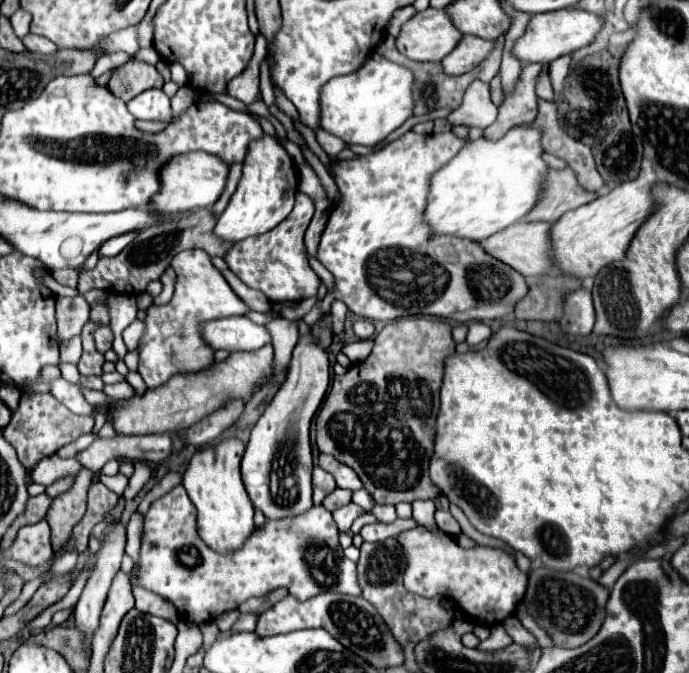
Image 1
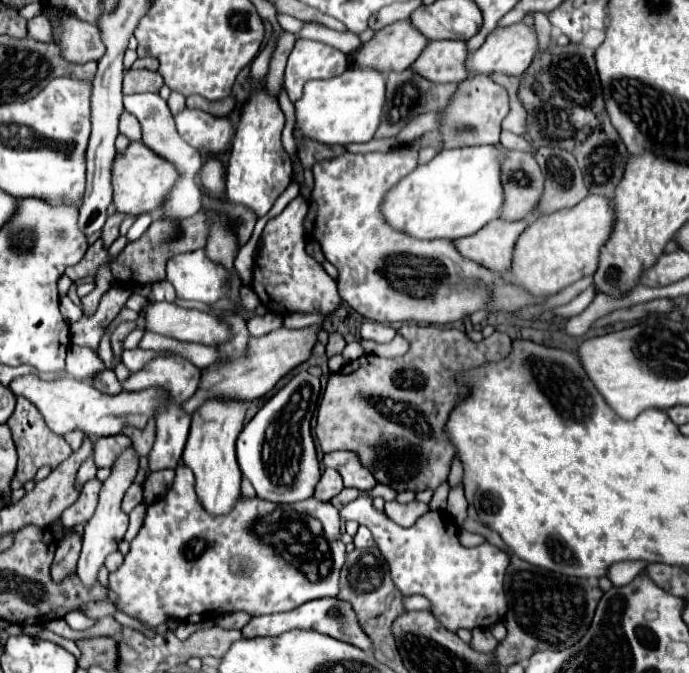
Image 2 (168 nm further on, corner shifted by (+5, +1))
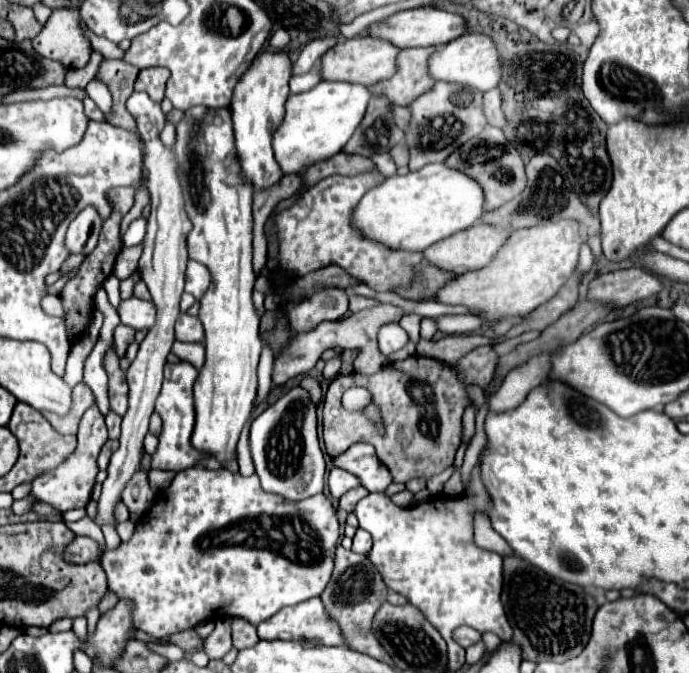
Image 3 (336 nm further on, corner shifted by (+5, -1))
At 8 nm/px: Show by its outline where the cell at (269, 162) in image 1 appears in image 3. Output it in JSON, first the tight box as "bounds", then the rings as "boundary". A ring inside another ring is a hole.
{"bounds":[232,52,290,192],"boundary":[[[262,52],[254,58],[248,72],[238,80],[232,96],[232,122],[236,136],[236,158],[240,176],[254,186],[256,192],[266,190],[282,180],[282,168],[272,152],[272,134],[284,120],[284,104],[290,96],[290,58],[284,52]]]}

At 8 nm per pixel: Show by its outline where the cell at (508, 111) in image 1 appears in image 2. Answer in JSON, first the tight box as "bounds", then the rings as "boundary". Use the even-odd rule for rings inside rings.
{"bounds":[438,76,508,150],"boundary":[[[474,76],[458,82],[456,92],[448,104],[438,112],[440,114],[440,136],[442,150],[462,148],[462,146],[482,146],[496,144],[500,136],[500,122],[508,114],[508,94],[502,86],[492,82],[488,76]]]}

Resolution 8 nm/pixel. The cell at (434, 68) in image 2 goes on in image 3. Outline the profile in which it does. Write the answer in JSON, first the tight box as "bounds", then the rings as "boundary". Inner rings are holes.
{"bounds":[372,48,436,106],"boundary":[[[408,48],[398,56],[398,72],[384,82],[372,86],[372,94],[384,94],[392,104],[408,106],[420,94],[426,94],[436,84],[428,78],[428,54],[432,48]]]}

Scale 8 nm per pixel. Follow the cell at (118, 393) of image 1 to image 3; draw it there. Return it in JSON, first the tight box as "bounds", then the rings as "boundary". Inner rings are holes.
{"bounds":[152,362,204,472],"boundary":[[[169,362],[164,366],[164,380],[160,396],[156,400],[156,412],[162,418],[162,432],[158,436],[158,448],[152,454],[152,468],[158,470],[172,470],[180,472],[184,468],[194,466],[204,454],[196,452],[190,446],[190,436],[192,436],[192,426],[194,426],[194,402],[192,402],[192,386],[196,380],[198,370],[188,362],[171,364]]]}

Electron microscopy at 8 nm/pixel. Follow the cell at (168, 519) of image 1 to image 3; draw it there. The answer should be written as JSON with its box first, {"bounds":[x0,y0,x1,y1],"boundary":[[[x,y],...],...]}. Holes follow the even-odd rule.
{"bounds":[102,466,340,638],"boundary":[[[194,466],[194,468],[186,468],[186,470],[178,472],[176,478],[172,480],[172,484],[166,490],[156,494],[154,506],[136,524],[136,530],[134,530],[134,536],[130,538],[130,542],[120,544],[118,550],[112,550],[112,552],[106,550],[104,552],[102,568],[108,576],[108,590],[114,592],[118,596],[118,600],[132,602],[132,624],[136,626],[136,630],[144,630],[152,638],[162,638],[162,636],[168,636],[168,634],[174,634],[174,632],[180,632],[180,630],[194,628],[198,622],[212,620],[212,612],[216,616],[244,618],[244,620],[248,620],[256,626],[256,624],[260,624],[262,620],[274,616],[278,610],[282,610],[286,606],[294,606],[294,604],[300,604],[308,598],[320,596],[324,592],[324,586],[330,582],[330,576],[332,576],[332,570],[334,570],[334,558],[336,558],[334,552],[336,552],[338,540],[340,540],[338,516],[336,516],[336,508],[334,508],[334,504],[328,496],[316,494],[308,500],[288,502],[282,496],[266,494],[258,484],[256,474],[244,478],[244,476],[228,472],[228,470],[204,470],[200,466]]]}

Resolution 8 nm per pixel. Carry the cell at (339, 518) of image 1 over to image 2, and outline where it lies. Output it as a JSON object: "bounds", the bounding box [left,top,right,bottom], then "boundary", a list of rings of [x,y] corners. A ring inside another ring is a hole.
{"bounds":[340,492,508,630],"boundary":[[[362,492],[354,502],[340,510],[342,520],[356,520],[370,528],[376,546],[390,566],[390,576],[396,588],[408,594],[420,594],[430,600],[430,612],[448,630],[490,626],[504,618],[506,594],[504,572],[508,568],[508,554],[492,544],[464,548],[458,540],[456,524],[442,512],[426,512],[410,528],[400,528],[384,512],[372,506],[372,498]]]}

